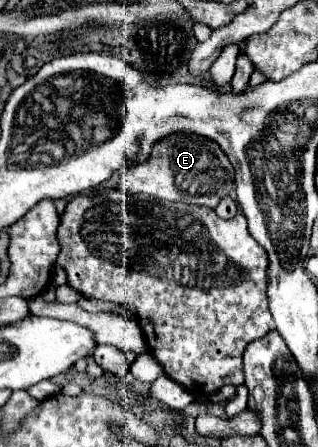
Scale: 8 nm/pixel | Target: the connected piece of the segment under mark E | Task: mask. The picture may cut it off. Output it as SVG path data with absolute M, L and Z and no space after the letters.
M170 134L170 138L164 138L158 142L158 146L154 146L150 162L142 162L142 166L130 166L122 174L118 190L126 194L140 192L168 202L216 208L220 198L234 190L234 166L226 158L224 150L216 142L210 142L210 138L202 138L198 134Z

